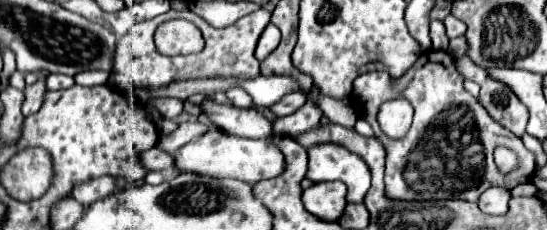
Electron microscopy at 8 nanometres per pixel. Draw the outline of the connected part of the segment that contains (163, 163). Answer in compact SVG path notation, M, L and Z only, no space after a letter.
M152 148L152 150L146 150L144 154L140 154L140 162L148 170L166 170L166 168L174 166L174 156L160 148Z

